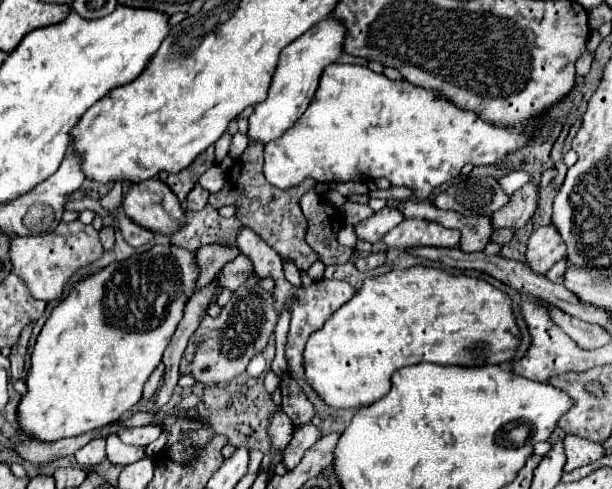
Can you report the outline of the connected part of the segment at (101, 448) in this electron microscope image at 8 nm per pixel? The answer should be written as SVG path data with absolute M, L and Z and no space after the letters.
M97 437L97 439L91 439L85 447L77 449L75 451L75 459L85 465L85 471L93 465L99 465L103 459L105 459L105 439L103 437Z

